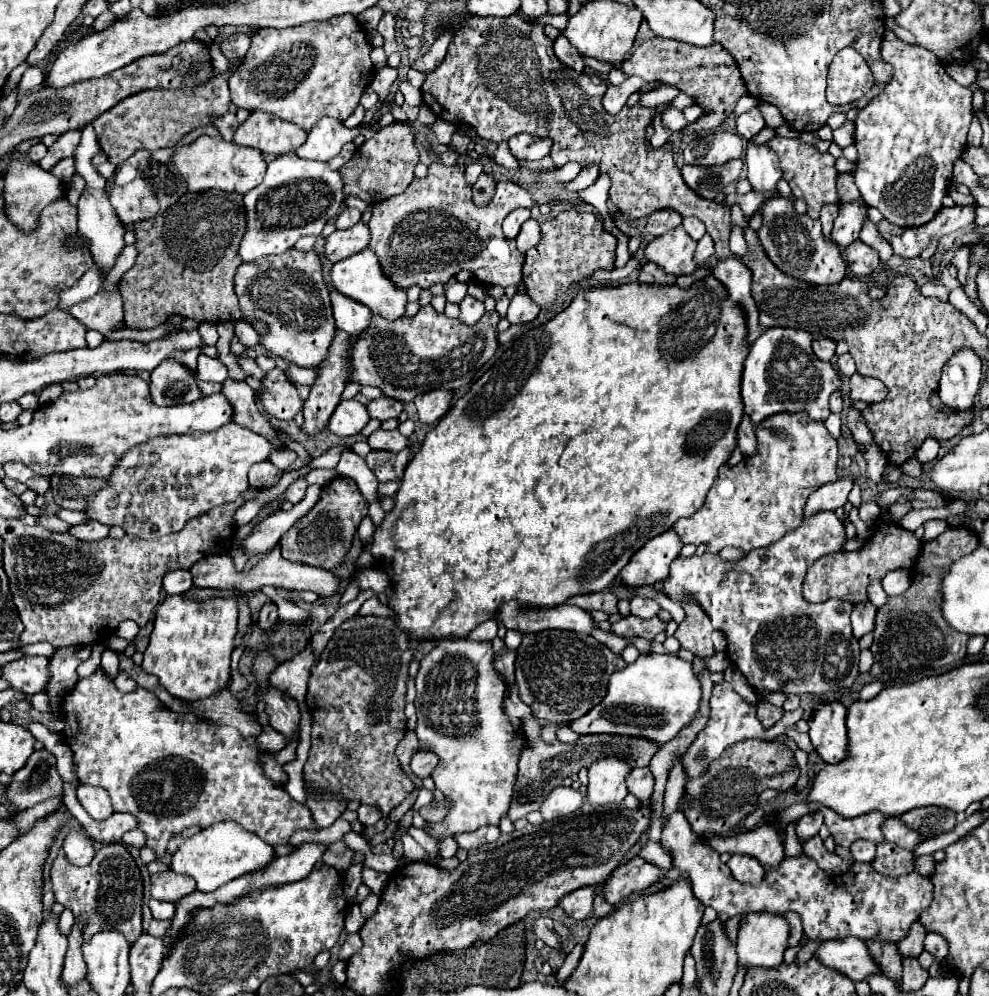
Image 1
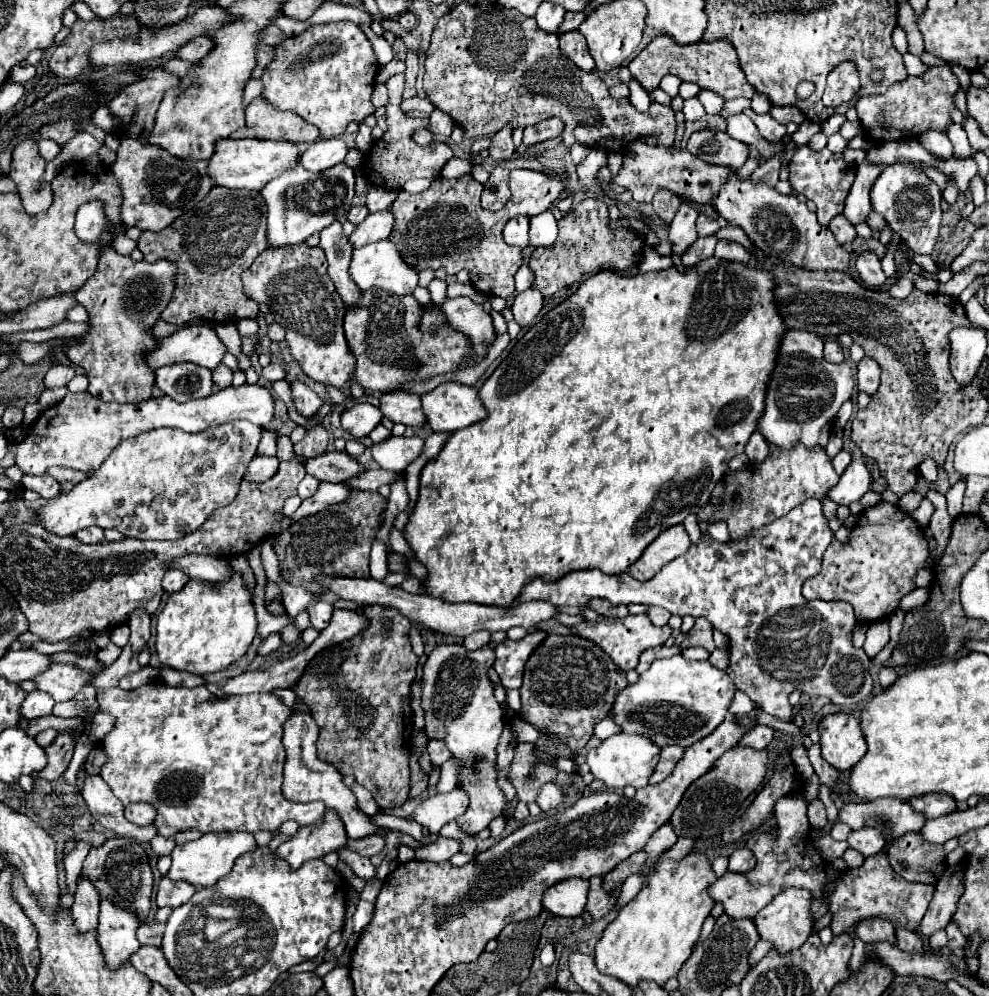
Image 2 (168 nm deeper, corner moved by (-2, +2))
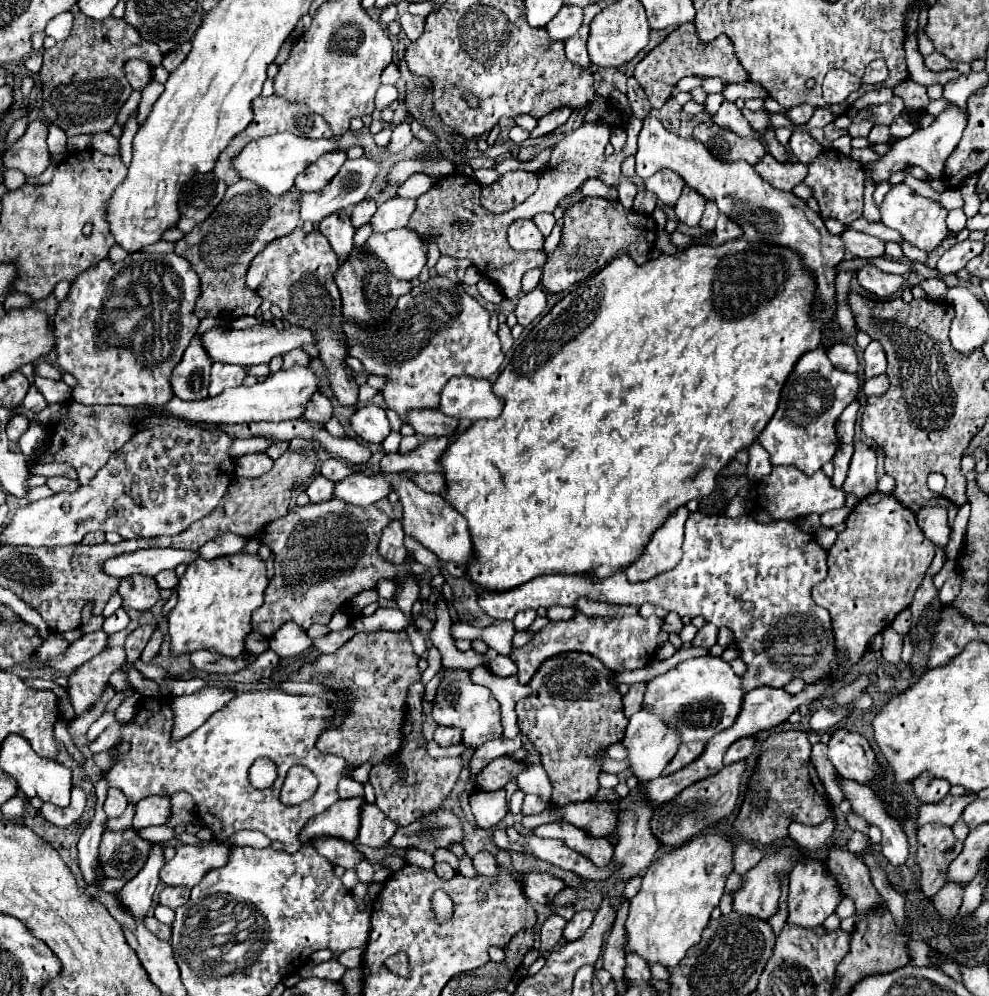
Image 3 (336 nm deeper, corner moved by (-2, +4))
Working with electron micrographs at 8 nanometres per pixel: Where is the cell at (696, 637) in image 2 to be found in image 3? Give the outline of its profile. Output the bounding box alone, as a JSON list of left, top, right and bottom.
[691,623,717,649]

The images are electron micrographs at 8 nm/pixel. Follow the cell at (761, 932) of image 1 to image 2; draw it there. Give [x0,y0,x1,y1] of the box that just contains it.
[753,887,815,953]

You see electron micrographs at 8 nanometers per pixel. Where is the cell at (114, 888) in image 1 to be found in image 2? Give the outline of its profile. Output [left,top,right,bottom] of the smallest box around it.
[83,837,153,921]

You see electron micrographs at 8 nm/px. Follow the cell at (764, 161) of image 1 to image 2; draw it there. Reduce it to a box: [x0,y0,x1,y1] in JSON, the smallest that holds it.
[725,113,783,159]

